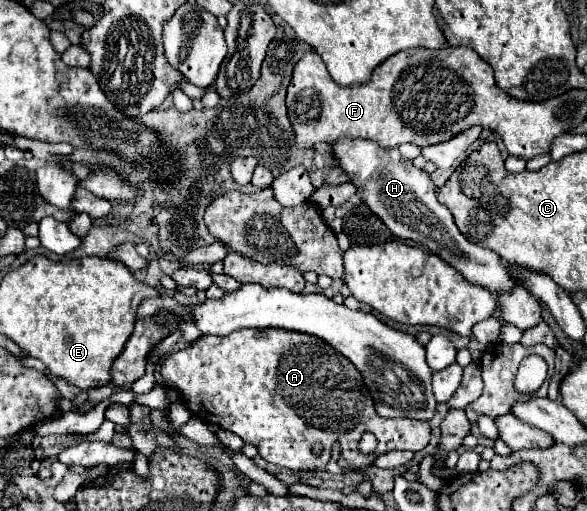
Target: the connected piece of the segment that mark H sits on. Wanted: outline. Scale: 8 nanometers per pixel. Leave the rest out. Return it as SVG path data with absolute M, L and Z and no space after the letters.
M341 138L333 144L333 152L337 166L341 166L351 176L351 182L357 184L361 200L395 236L427 246L475 286L483 286L495 294L509 294L515 288L515 280L509 276L505 264L499 262L499 256L463 238L453 222L453 214L437 200L437 188L429 180L429 174L415 168L409 160L403 160L397 148L381 148L369 140Z

